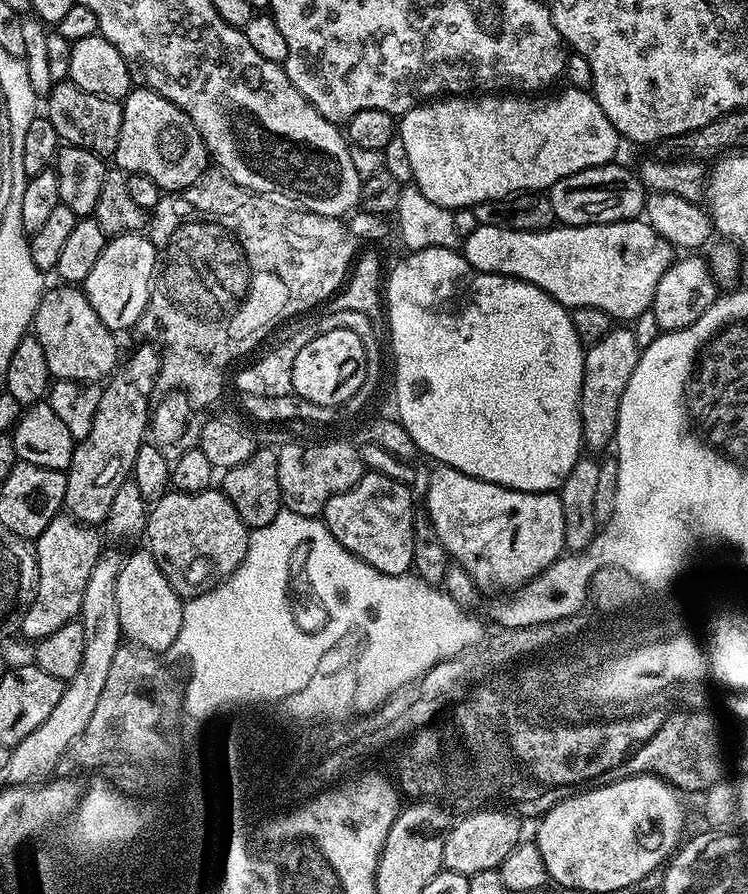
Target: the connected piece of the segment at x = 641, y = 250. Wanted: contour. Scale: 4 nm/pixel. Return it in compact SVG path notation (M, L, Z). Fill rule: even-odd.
M637 218L634 220L623 220L617 224L591 224L590 226L582 226L581 228L553 226L547 228L544 232L519 232L518 230L510 230L509 228L477 224L474 234L463 237L462 255L465 262L471 268L475 268L477 272L493 272L499 276L515 276L518 280L525 280L527 284L538 286L543 292L547 292L552 299L557 300L557 302L567 306L569 309L594 306L598 310L606 310L606 314L611 316L613 321L631 322L638 318L638 314L651 309L654 290L658 290L658 281L662 279L662 274L666 274L666 270L673 262L674 249L670 242L666 242L666 238L662 238L662 234L655 232L643 219Z

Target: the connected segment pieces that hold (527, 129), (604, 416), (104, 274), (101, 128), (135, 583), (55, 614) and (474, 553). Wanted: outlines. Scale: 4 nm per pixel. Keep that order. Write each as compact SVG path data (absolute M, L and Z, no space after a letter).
M565 87L565 92L557 100L536 100L540 98L525 98L520 94L484 94L479 98L436 98L431 102L421 102L411 108L398 120L398 135L402 138L402 146L406 146L406 158L410 158L410 170L415 187L420 189L430 202L438 202L443 208L472 208L487 200L501 200L503 196L511 196L513 192L535 192L547 190L554 182L566 178L570 174L578 174L578 170L586 170L594 166L611 164L617 159L616 151L622 145L622 137L616 128L606 118L602 106L598 106L595 96L591 91Z
M616 326L602 338L602 342L591 345L584 354L582 394L580 395L580 421L582 422L582 444L592 452L603 453L613 447L618 426L618 410L622 394L634 374L634 366L640 361L641 348L634 342L631 327Z
M147 235L114 236L102 250L102 258L94 262L94 270L90 270L84 280L82 291L88 296L90 306L98 310L98 318L102 318L108 328L131 329L140 321L140 315L148 304L155 271L156 248Z
M66 79L53 83L52 92L46 97L46 104L47 118L54 122L54 130L58 130L65 145L90 150L95 156L115 157L118 134L122 134L124 105L121 101L102 98L98 94L86 94L86 90Z
M141 550L123 561L117 576L117 590L118 622L123 639L148 652L167 653L174 638L178 638L185 601L170 586L170 582L166 582L151 552Z
M61 514L53 518L50 526L46 526L46 530L42 530L42 534L36 537L36 597L32 599L32 605L28 607L19 627L21 633L25 632L29 636L29 641L46 638L46 634L54 634L58 626L66 626L66 622L79 617L87 579L102 553L96 532L95 527Z
M436 466L428 476L424 504L428 507L426 519L437 542L480 590L489 588L492 592L511 593L550 567L565 551L562 502L555 491L518 492L515 488L503 488L500 484L491 484L468 476L457 468Z

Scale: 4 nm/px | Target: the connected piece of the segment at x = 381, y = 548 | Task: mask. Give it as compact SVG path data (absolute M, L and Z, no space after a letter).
M365 471L353 488L324 503L324 525L338 542L384 576L403 576L412 568L415 544L412 491L409 485L380 472Z

